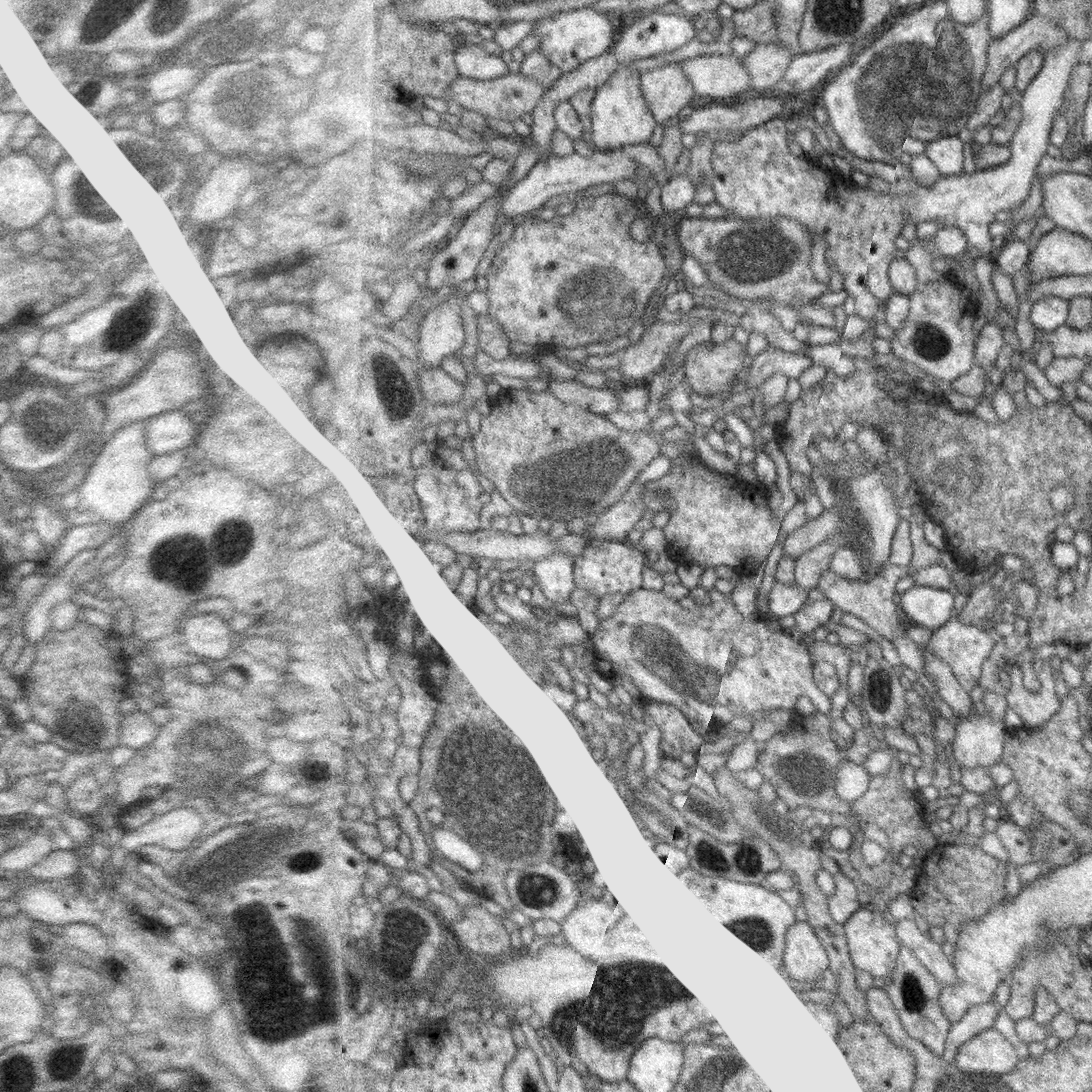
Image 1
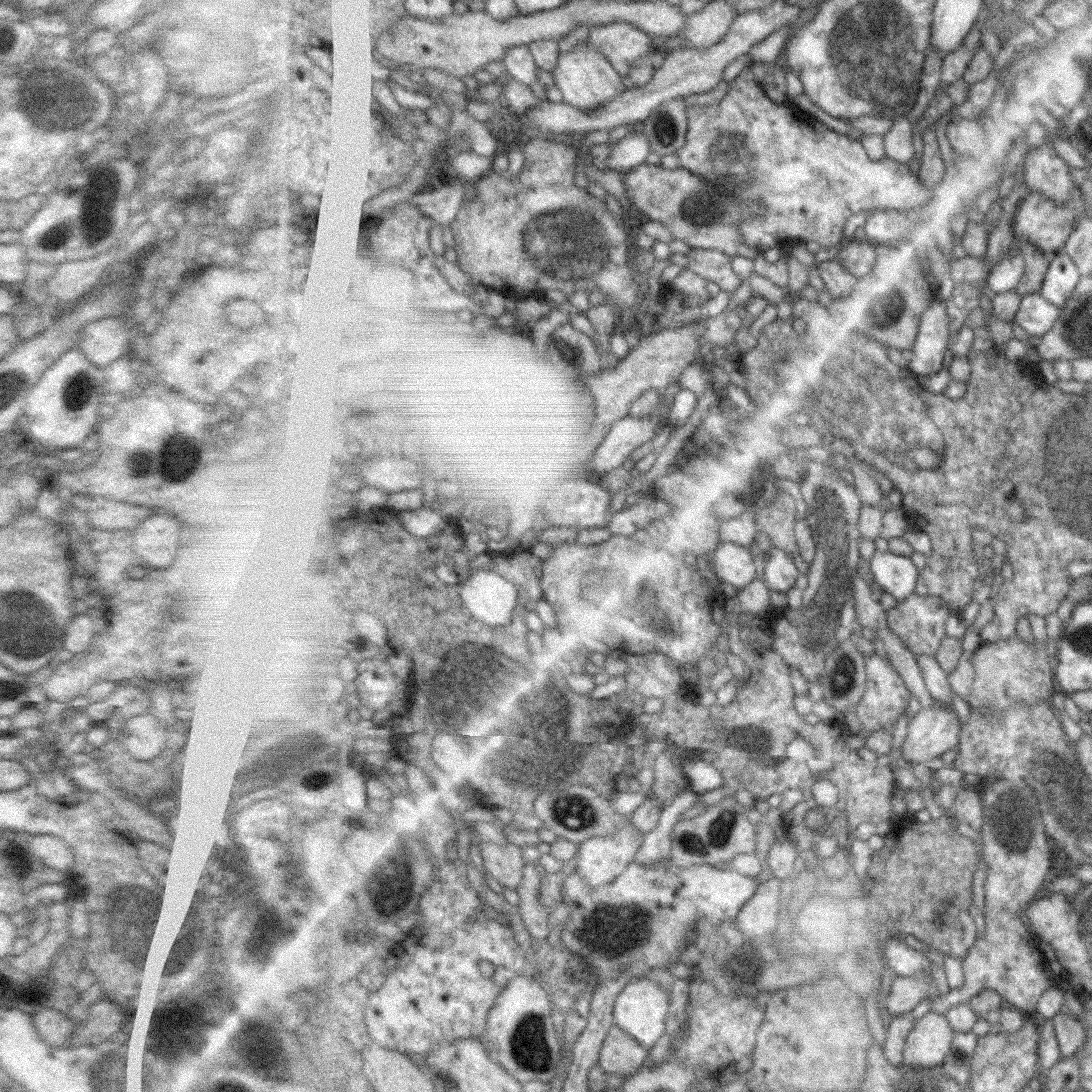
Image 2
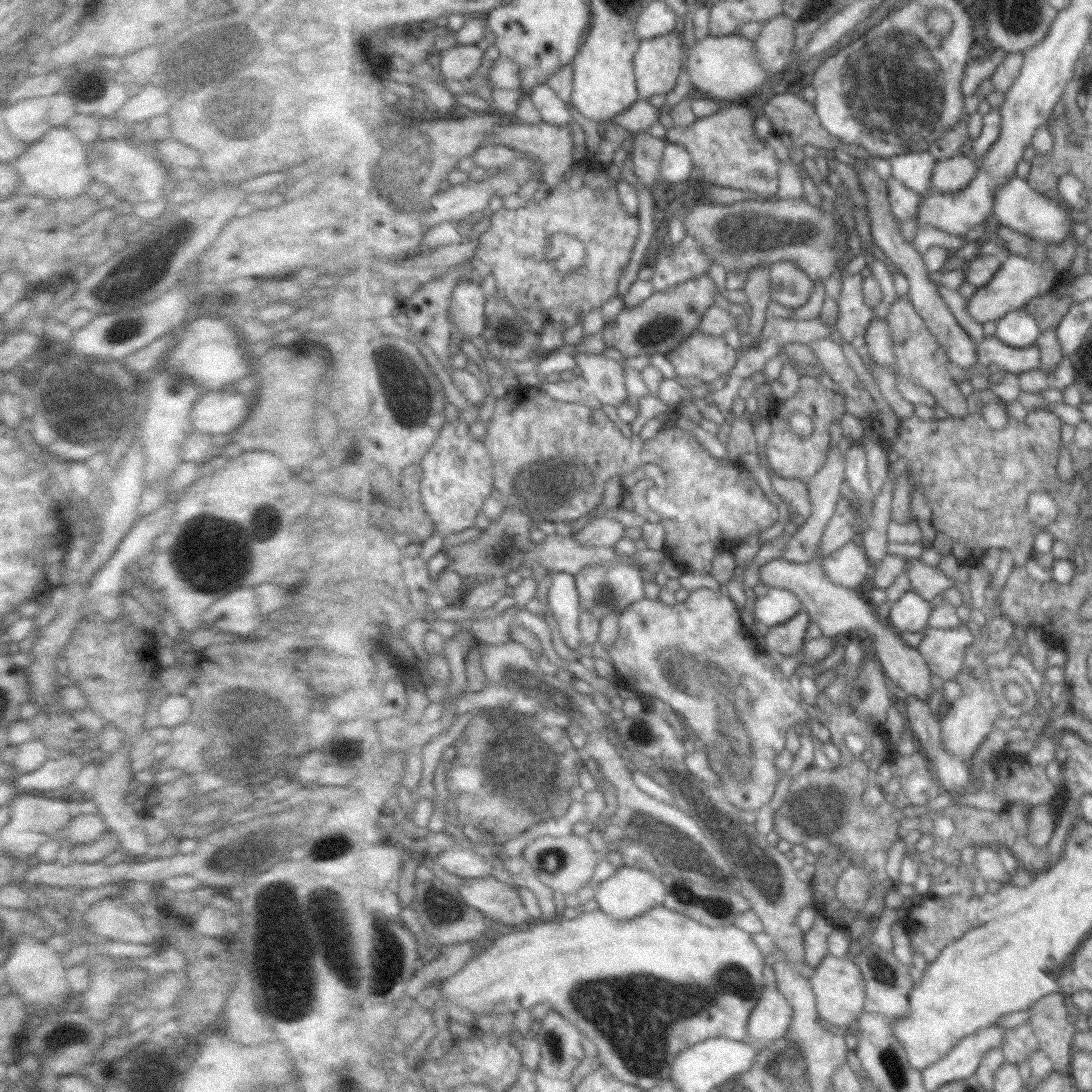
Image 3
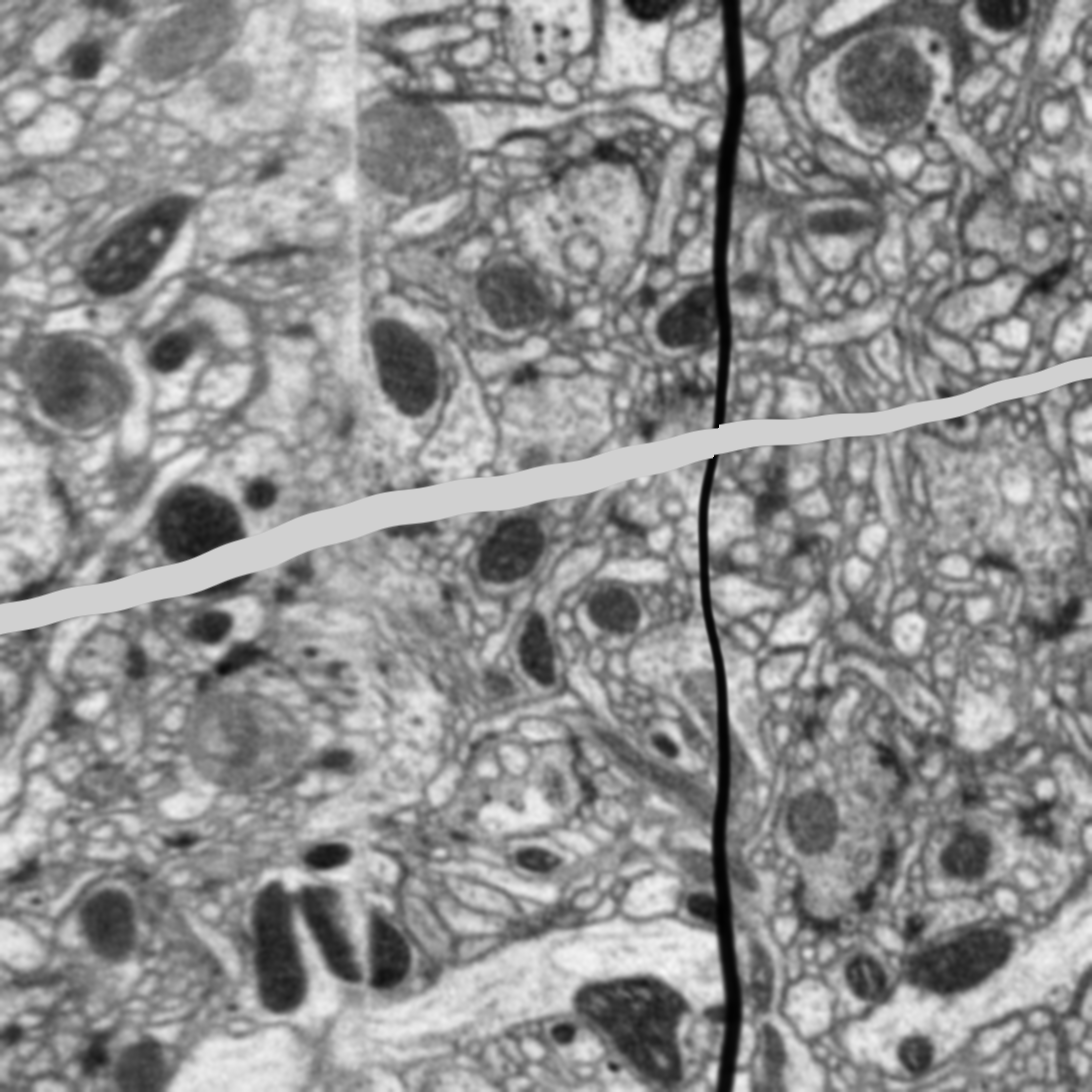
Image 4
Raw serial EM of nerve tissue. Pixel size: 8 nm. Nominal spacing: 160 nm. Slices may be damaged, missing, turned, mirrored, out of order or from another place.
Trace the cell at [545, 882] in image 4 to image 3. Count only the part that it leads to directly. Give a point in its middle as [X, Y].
[464, 863]

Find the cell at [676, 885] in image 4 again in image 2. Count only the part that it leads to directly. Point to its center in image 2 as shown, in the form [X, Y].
[602, 861]

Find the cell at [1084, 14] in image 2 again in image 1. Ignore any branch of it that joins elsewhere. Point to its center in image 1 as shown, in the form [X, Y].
[1054, 0]

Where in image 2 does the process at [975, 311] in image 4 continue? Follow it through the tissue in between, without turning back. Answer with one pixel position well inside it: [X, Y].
[1048, 225]

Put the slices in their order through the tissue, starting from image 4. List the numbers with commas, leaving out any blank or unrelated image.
4, 3, 1, 2

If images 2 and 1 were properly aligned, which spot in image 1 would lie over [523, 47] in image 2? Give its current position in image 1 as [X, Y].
[564, 98]

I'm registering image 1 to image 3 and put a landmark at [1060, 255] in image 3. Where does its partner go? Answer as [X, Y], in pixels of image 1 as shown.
[1088, 239]

